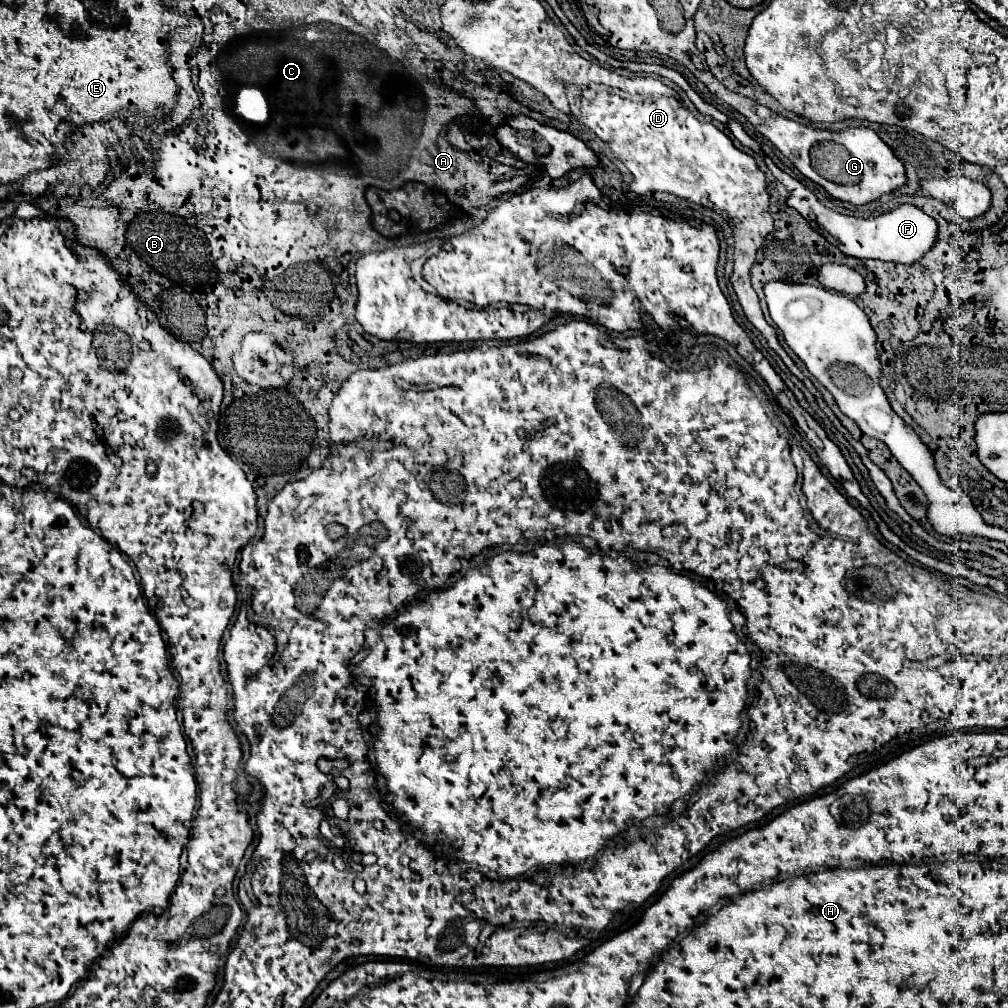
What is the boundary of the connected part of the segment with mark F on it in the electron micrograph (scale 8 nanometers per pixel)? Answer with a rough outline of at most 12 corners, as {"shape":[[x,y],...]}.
{"shape":[[771,158],[786,204],[848,256],[912,264],[936,222],[912,204],[872,218],[826,208]]}

